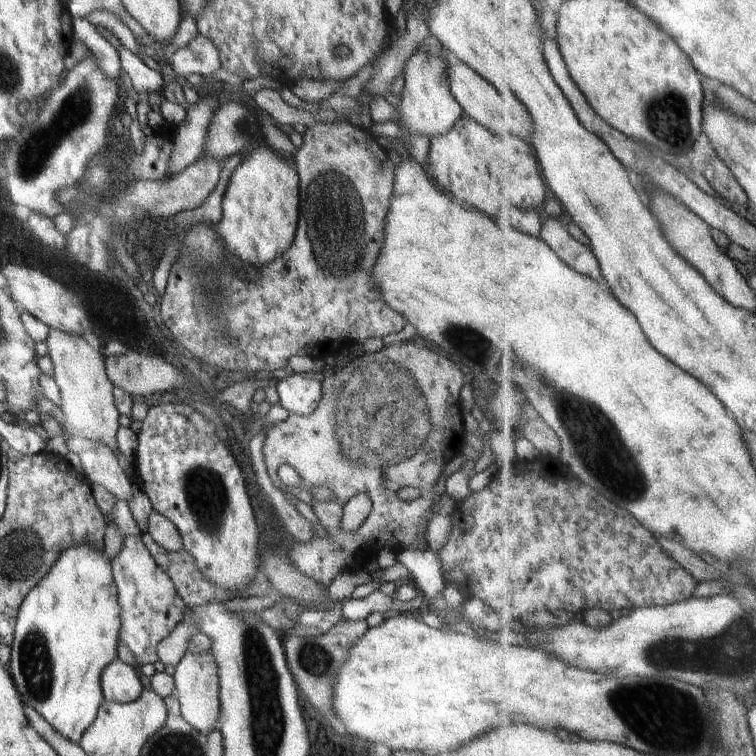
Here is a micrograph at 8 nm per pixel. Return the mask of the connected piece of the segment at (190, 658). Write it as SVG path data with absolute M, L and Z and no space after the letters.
M210 650L202 653L187 652L175 666L173 677L175 695L181 704L183 719L196 731L204 734L216 730L216 722L221 713L219 676L217 675L217 664Z

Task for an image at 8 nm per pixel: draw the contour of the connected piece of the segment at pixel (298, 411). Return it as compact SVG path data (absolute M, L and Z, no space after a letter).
M300 373L277 381L279 403L293 416L308 416L318 408L321 383L311 375Z

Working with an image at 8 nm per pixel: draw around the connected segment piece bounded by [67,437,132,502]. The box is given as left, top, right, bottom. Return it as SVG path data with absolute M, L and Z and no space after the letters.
M82 437L68 440L67 447L80 458L84 476L91 484L102 485L117 500L127 502L131 495L132 484L118 465L113 450L101 442Z

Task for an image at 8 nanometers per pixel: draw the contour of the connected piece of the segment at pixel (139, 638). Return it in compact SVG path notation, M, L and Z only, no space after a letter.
M139 536L123 539L118 556L111 562L111 569L121 608L121 643L128 646L140 666L154 664L159 660L156 650L158 643L170 636L176 625L183 620L187 604L178 594L172 579L156 564Z

